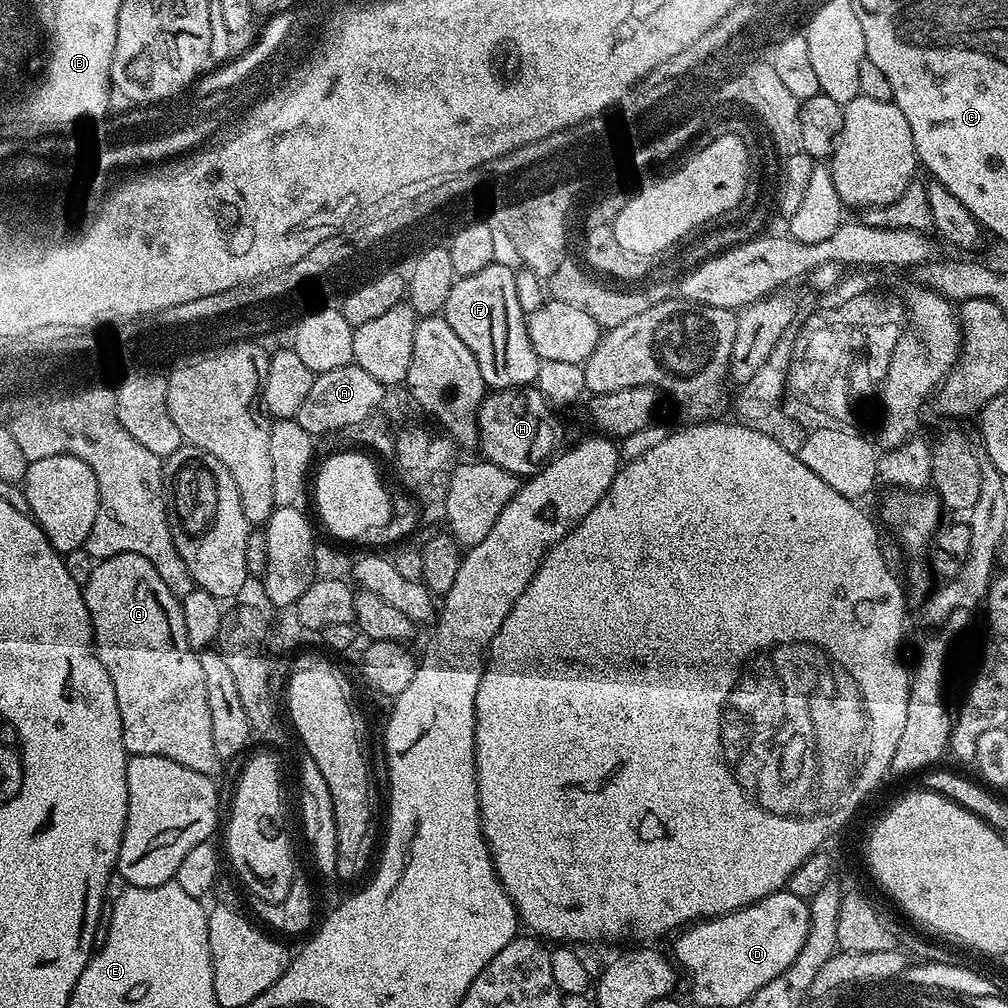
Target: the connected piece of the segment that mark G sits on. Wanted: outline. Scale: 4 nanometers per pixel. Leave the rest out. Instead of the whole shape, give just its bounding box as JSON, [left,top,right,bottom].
[82,554,222,778]

